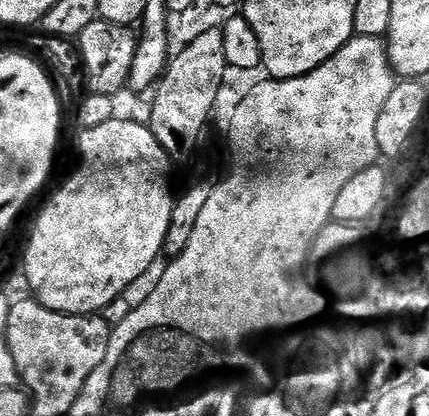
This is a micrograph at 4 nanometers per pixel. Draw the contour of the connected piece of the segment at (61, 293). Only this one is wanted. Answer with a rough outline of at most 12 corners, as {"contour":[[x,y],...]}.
{"contour":[[148,124],[81,130],[22,252],[48,309],[103,312],[161,258]]}

